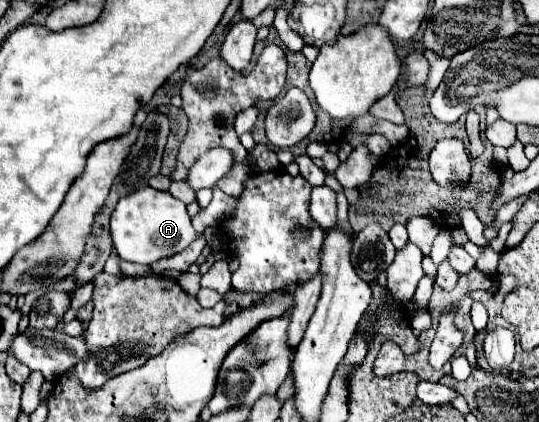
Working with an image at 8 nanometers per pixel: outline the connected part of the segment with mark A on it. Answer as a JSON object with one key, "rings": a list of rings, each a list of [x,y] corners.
{"rings":[[[147,186],[131,192],[129,196],[123,196],[117,202],[111,216],[111,236],[121,260],[149,266],[159,258],[183,252],[199,234],[195,232],[187,208],[181,200],[173,198],[169,192],[159,192]]]}

